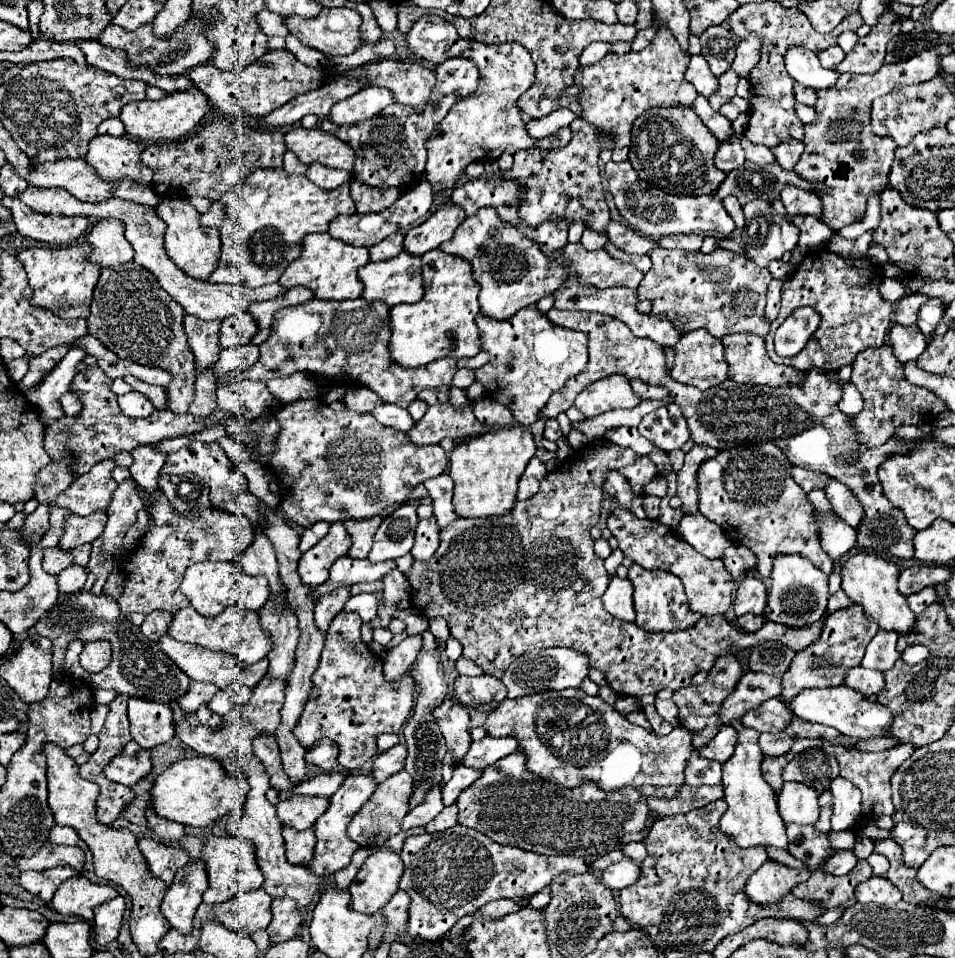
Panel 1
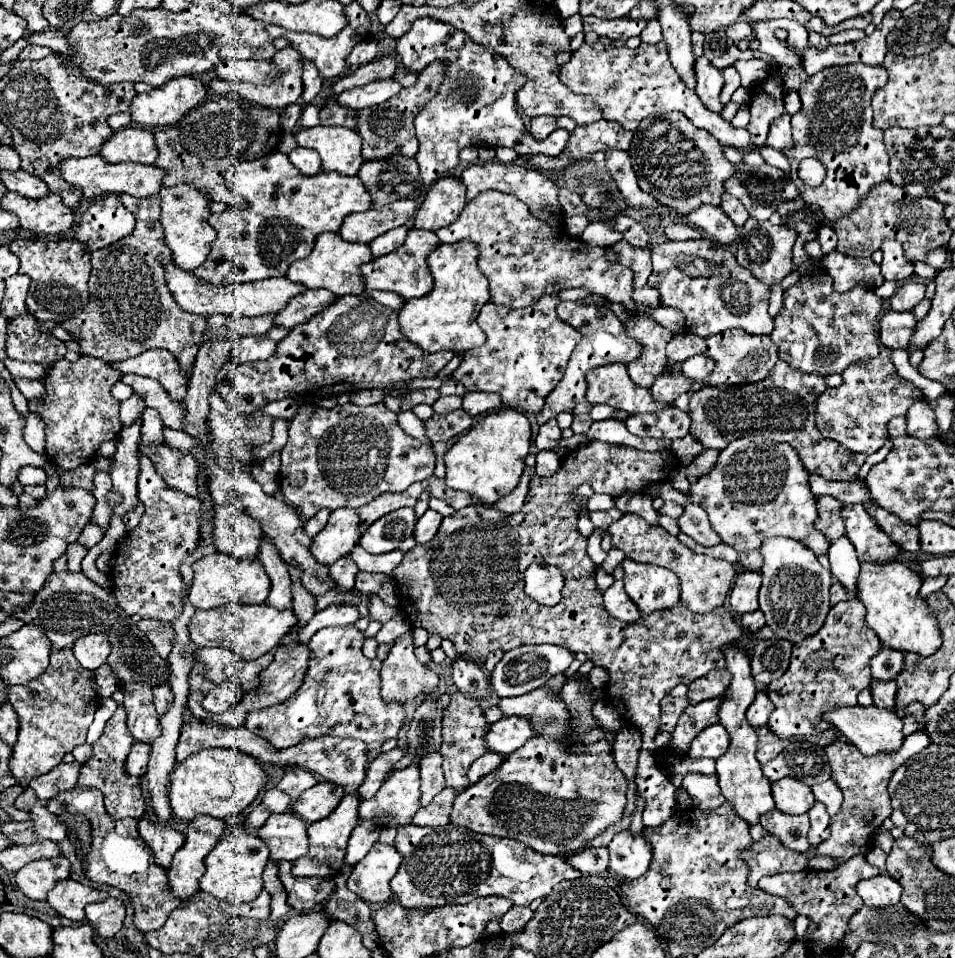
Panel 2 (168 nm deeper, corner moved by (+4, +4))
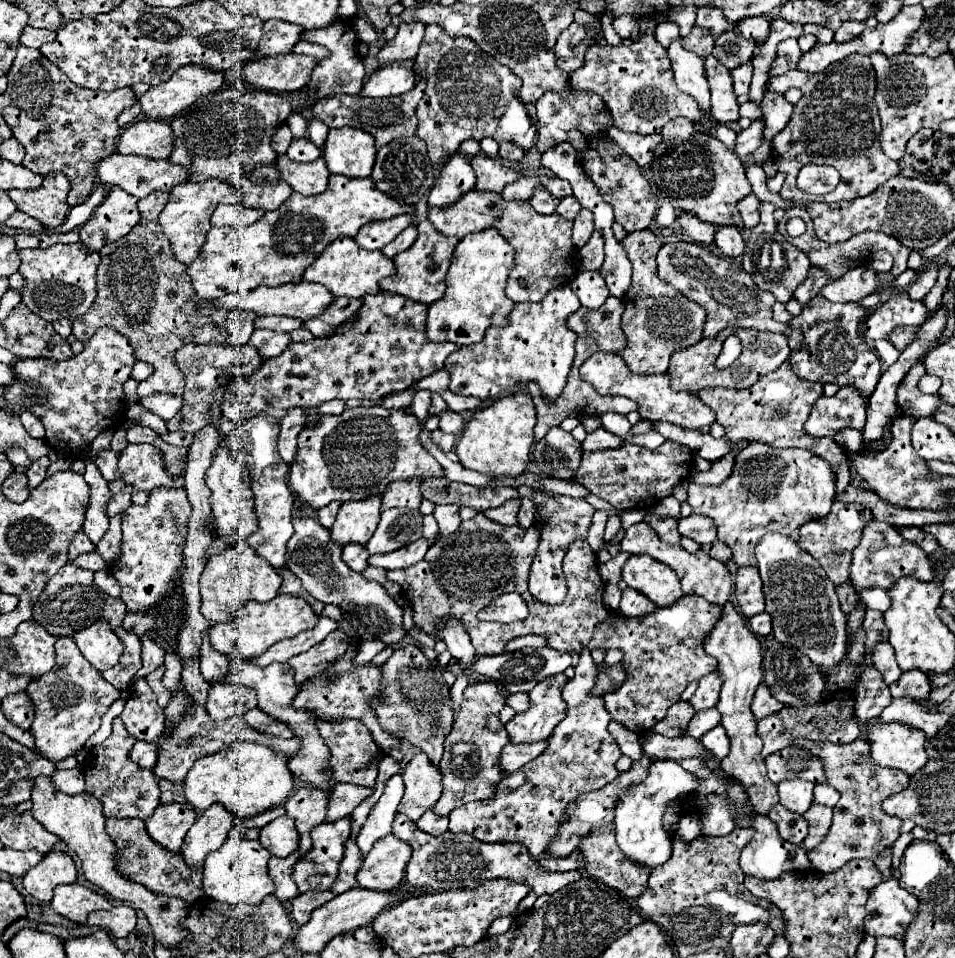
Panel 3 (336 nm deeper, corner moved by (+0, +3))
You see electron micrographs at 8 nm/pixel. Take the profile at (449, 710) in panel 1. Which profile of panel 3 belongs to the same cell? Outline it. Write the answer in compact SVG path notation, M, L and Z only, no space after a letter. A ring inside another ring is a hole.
M480 680L470 684L464 690L464 702L458 718L454 720L452 732L444 740L444 756L438 764L444 780L444 792L436 806L432 808L440 816L448 816L454 808L468 804L472 800L486 800L492 796L496 784L502 780L502 772L498 768L498 756L502 748L508 744L504 724L498 718L498 712L504 708L504 696L498 686L490 680Z

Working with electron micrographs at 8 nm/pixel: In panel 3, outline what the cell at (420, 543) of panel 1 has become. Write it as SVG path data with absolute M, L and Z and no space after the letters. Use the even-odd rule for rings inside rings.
M436 506L434 510L434 518L438 522L438 528L440 528L440 536L448 536L452 532L456 532L456 528L460 526L460 516L458 516L458 506Z

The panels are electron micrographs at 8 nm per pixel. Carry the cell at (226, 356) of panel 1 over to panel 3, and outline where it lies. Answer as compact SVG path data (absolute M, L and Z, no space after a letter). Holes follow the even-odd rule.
M254 330L250 336L250 346L258 350L260 358L276 358L284 348L290 344L290 336L284 332L268 332L268 330Z

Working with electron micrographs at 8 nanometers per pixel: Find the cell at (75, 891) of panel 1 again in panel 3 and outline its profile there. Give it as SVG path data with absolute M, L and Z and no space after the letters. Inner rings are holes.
M62 884L56 886L54 898L52 898L52 908L60 914L66 916L72 922L86 922L86 916L92 910L108 910L112 904L98 892L80 886L80 884Z

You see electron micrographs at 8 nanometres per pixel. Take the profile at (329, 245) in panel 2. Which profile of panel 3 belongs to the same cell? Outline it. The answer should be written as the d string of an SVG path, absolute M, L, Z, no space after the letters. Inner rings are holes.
M340 236L316 258L314 264L308 266L308 270L304 272L304 280L322 284L334 296L362 298L366 294L376 294L380 290L380 278L392 276L394 272L394 262L390 258L384 258L380 250L364 250L352 238Z

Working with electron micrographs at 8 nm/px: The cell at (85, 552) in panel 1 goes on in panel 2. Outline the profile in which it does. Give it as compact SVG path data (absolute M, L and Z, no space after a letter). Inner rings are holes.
M90 521L90 523L84 527L84 531L82 531L82 535L78 537L78 541L90 549L90 547L94 547L94 545L102 539L102 535L104 535L104 529Z

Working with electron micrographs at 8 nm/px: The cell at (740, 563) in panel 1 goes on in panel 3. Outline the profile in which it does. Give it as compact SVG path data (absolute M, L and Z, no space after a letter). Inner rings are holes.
M714 542L714 544L708 544L708 546L700 546L708 556L714 556L716 560L720 562L730 562L732 560L732 552L730 548L724 544L724 542Z

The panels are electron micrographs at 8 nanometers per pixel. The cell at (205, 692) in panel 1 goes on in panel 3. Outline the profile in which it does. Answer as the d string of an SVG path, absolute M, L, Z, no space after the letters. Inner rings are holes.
M204 632L204 642L200 648L200 672L202 672L204 680L210 684L214 684L216 678L222 678L224 674L228 674L228 658L224 654L212 650L208 632Z

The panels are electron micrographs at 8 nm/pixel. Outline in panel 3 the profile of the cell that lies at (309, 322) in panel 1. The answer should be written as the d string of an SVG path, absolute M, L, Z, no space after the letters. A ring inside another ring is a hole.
M378 292L364 296L356 320L344 322L326 338L292 342L280 356L264 360L254 374L236 378L228 384L222 416L234 422L268 412L282 418L288 408L302 406L308 410L306 422L320 418L316 406L328 400L366 398L378 400L390 392L414 386L418 380L434 374L444 360L458 348L454 344L432 344L424 336L424 316L428 306L408 300L400 294Z

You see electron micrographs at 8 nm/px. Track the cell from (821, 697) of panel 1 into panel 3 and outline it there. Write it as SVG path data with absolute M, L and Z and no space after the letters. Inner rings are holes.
M868 722L866 738L870 742L870 758L878 766L898 768L912 776L920 770L928 756L924 750L924 732L902 722Z

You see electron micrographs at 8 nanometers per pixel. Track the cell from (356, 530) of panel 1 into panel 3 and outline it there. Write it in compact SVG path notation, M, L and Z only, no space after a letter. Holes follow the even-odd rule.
M398 480L396 484L388 484L384 496L382 496L382 510L388 508L420 508L422 494L420 494L420 482L422 480Z

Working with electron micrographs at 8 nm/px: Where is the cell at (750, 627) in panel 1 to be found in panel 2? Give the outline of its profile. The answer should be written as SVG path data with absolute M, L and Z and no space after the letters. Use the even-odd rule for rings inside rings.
M760 609L758 611L752 611L752 613L744 613L740 617L740 623L750 633L756 633L756 631L760 631L760 627L764 627L764 613Z

